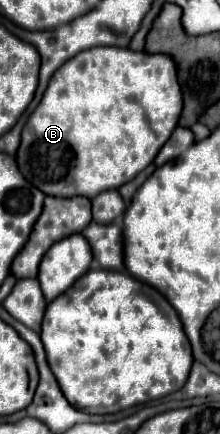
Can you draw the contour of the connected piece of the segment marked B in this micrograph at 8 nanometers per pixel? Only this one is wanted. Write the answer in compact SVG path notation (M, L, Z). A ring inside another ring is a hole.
M92 47L92 49L80 51L72 59L68 59L52 75L40 105L36 107L36 111L30 115L28 123L22 129L22 141L20 141L20 147L16 151L16 163L18 163L18 169L22 173L22 177L26 177L28 183L36 185L36 189L40 189L44 195L52 195L52 197L76 197L76 195L82 195L82 197L92 199L102 191L122 187L124 183L132 181L142 169L146 169L154 161L154 157L158 155L160 147L168 141L168 137L176 129L180 113L182 113L182 91L180 91L180 85L178 85L178 79L176 79L176 63L170 57L166 57L166 55L150 55L150 53L144 53L144 51L118 49L118 47Z

